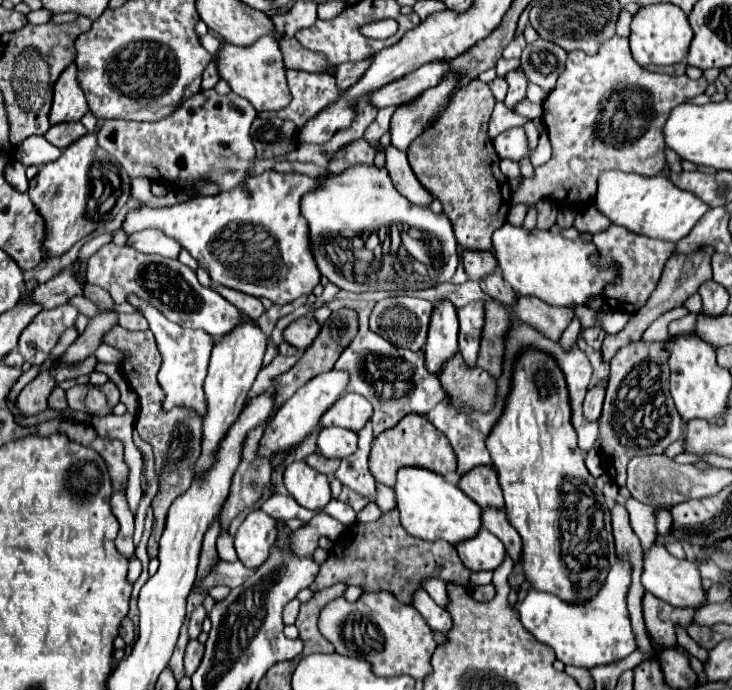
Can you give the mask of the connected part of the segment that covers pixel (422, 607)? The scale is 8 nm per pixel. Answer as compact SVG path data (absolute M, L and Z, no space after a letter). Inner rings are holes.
M419 592L415 596L413 606L419 610L419 614L425 618L425 622L433 630L441 630L441 632L451 630L451 614L445 612L443 608L437 608L437 604L433 604L433 600L431 600L431 596L427 592Z

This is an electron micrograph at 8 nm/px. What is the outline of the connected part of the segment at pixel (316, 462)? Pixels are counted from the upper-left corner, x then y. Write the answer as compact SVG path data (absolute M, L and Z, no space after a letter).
M309 454L309 456L305 458L305 462L307 462L311 468L315 468L317 472L327 474L327 476L335 474L337 468L339 468L339 460L331 460L331 458L325 458L325 456L321 456L321 454Z

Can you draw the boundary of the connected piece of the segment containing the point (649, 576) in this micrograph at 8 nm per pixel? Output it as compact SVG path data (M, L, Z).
M653 544L645 554L643 554L643 576L641 582L647 592L653 596L665 600L671 606L693 606L699 608L705 602L705 592L701 588L701 576L695 564L689 560L679 560L667 552L665 546Z

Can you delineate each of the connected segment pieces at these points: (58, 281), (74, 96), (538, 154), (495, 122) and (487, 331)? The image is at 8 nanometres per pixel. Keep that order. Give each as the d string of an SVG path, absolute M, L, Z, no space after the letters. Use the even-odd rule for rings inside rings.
M77 262L71 268L63 270L59 276L51 278L49 282L35 286L31 290L31 300L43 306L43 310L51 310L65 304L71 296L83 294L83 288L75 282L75 268L77 268Z
M71 64L69 68L65 68L53 88L53 106L49 112L49 122L59 124L79 120L85 112L89 112L89 106L77 80L77 64Z
M543 132L541 138L539 138L537 150L531 154L531 164L533 164L533 166L541 166L541 164L545 164L549 158L551 158L551 144L549 144L547 134Z
M497 102L495 104L495 110L491 114L491 120L489 120L489 136L495 138L499 136L503 130L507 130L509 126L523 126L527 118L515 114L513 110L505 108L505 102Z
M495 300L483 302L483 310L485 310L485 324L481 332L477 366L489 372L491 376L499 376L503 360L503 334L509 326L509 314L503 308L503 304L497 304Z

